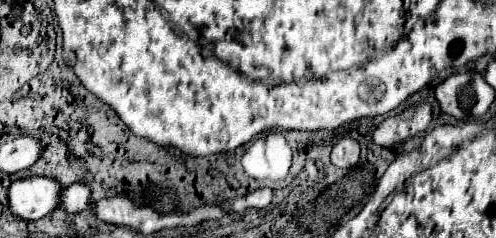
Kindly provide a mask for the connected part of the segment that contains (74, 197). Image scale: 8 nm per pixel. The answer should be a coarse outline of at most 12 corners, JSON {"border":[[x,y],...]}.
{"border":[[71,184],[61,198],[67,214],[85,210],[91,202],[91,188]]}

